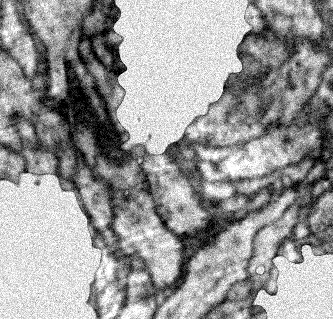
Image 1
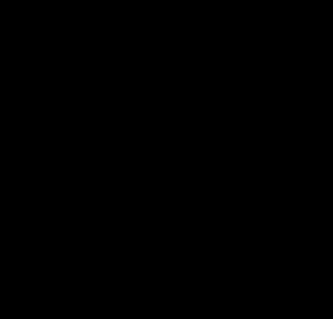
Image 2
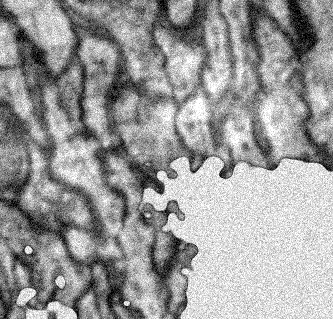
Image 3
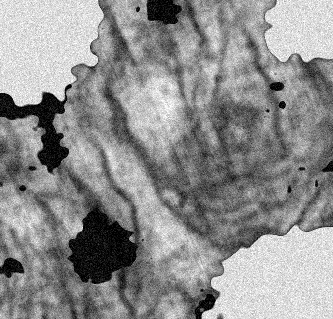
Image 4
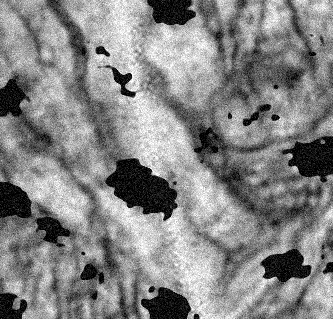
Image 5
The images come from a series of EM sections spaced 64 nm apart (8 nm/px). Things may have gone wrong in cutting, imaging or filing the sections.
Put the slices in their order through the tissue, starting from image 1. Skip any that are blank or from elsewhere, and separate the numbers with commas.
1, 5, 4, 3

